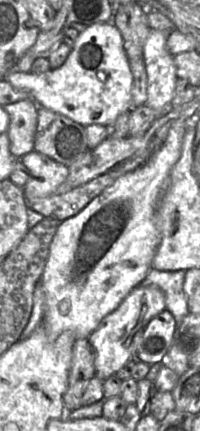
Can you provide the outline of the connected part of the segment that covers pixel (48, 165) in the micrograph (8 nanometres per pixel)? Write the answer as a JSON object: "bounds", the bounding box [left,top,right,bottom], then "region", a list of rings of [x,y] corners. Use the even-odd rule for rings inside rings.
{"bounds":[19,150,69,205],"region":[[[35,150],[23,155],[19,160],[29,171],[29,179],[22,186],[27,205],[29,200],[53,194],[69,174],[65,165]]]}

